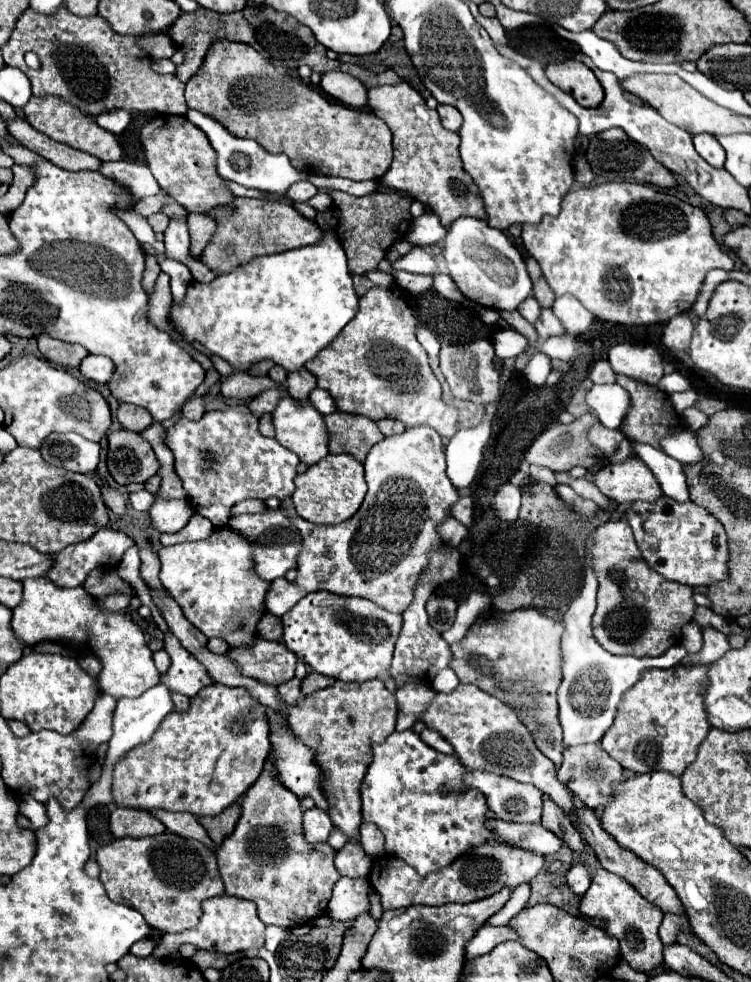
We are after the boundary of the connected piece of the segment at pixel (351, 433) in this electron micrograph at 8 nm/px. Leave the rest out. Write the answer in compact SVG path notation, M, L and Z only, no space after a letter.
M334 411L324 417L330 433L330 453L350 453L360 463L366 459L368 449L384 439L378 425L364 415L350 415L344 411Z

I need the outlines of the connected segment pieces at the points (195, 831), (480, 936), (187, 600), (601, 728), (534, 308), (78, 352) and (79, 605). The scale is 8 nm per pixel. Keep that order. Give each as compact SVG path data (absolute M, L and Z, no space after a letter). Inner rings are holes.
M150 811L150 813L154 817L160 817L160 821L166 825L168 831L172 831L180 837L196 839L196 841L204 843L208 849L214 849L212 839L208 837L204 827L198 823L198 819L192 813L170 813L170 811Z
M482 925L478 929L478 933L466 943L466 965L478 957L478 955L484 955L484 953L490 953L492 947L496 947L498 943L502 941L508 941L508 939L516 939L516 933L508 931L508 927L490 927L490 925Z
M220 527L214 531L214 535L208 541L162 547L160 561L162 561L160 581L164 589L170 593L172 599L176 599L186 619L196 629L200 629L206 637L224 639L230 647L248 645L248 641L252 641L252 637L256 635L256 625L260 617L266 613L264 597L266 597L270 583L260 581L260 577L252 573L252 547L248 545L248 541L244 541L244 537L240 537L240 533L232 533L232 529L228 527Z
M588 551L588 567L584 587L578 599L574 599L564 613L564 633L562 633L562 683L558 687L558 709L560 709L560 725L564 729L564 745L580 745L580 743L598 743L602 735L612 727L616 707L624 691L628 691L640 677L640 671L660 667L670 669L686 657L686 649L682 645L670 647L666 653L658 657L634 657L634 655L612 655L608 653L592 635L592 615L596 609L596 589L598 579L590 565Z
M526 297L526 301L522 301L522 305L518 305L518 311L522 313L524 319L534 323L540 317L540 303L534 297Z
M42 333L38 337L38 349L50 363L64 367L78 367L80 361L88 355L88 351L82 345L52 339L48 333Z
M46 577L24 579L24 597L20 605L12 611L12 629L18 639L26 645L36 645L40 641L68 641L76 649L80 645L92 643L92 655L102 661L100 689L116 699L120 697L140 697L144 691L160 681L160 673L152 661L152 651L148 649L142 629L124 617L124 613L106 613L98 603L84 591L84 587L60 589L52 585Z

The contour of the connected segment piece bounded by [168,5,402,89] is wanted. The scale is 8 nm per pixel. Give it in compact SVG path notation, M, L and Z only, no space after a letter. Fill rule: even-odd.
M258 5L258 7L246 7L242 11L236 13L228 13L228 15L220 15L216 11L198 7L194 13L184 13L176 19L176 23L168 29L168 35L174 39L174 43L178 45L178 51L184 53L184 63L178 65L178 73L176 77L186 83L202 65L206 51L210 49L210 45L216 39L236 39L236 41L244 41L248 45L252 45L258 53L262 53L268 61L272 61L272 65L276 65L276 69L296 69L300 65L308 65L312 71L316 73L326 73L326 71L346 71L350 75L356 75L366 89L378 87L378 85L394 85L400 83L402 79L394 73L394 71L384 71L384 73L372 73L366 71L358 65L350 65L350 63L342 63L338 59L328 59L326 57L326 49L324 45L320 45L314 37L314 33L310 33L310 29L306 25L302 25L300 21L296 21L292 15L276 11L268 5Z

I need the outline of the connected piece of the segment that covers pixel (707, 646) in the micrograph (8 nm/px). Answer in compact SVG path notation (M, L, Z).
M704 629L704 647L700 653L688 655L682 663L684 665L710 665L718 661L730 649L728 637L716 629Z

